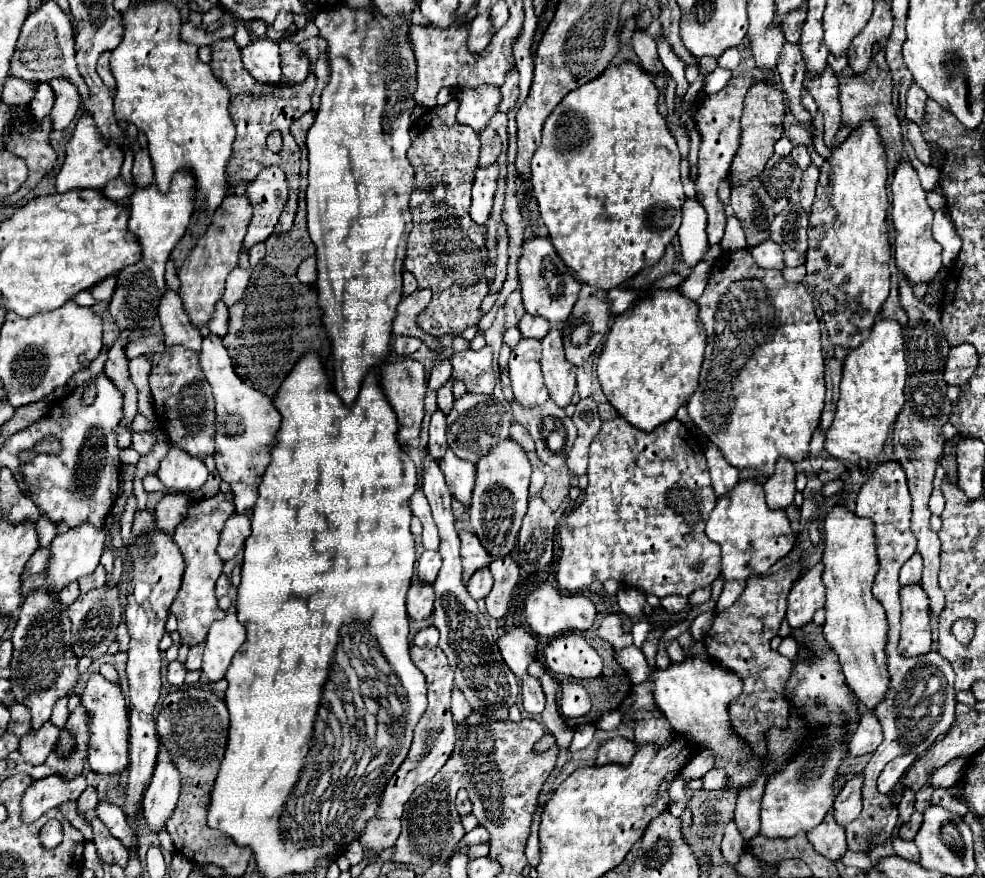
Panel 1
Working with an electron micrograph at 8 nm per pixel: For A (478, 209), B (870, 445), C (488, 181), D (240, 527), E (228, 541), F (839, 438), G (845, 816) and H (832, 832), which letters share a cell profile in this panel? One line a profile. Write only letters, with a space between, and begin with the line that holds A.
A C
B F
D E
G
H

